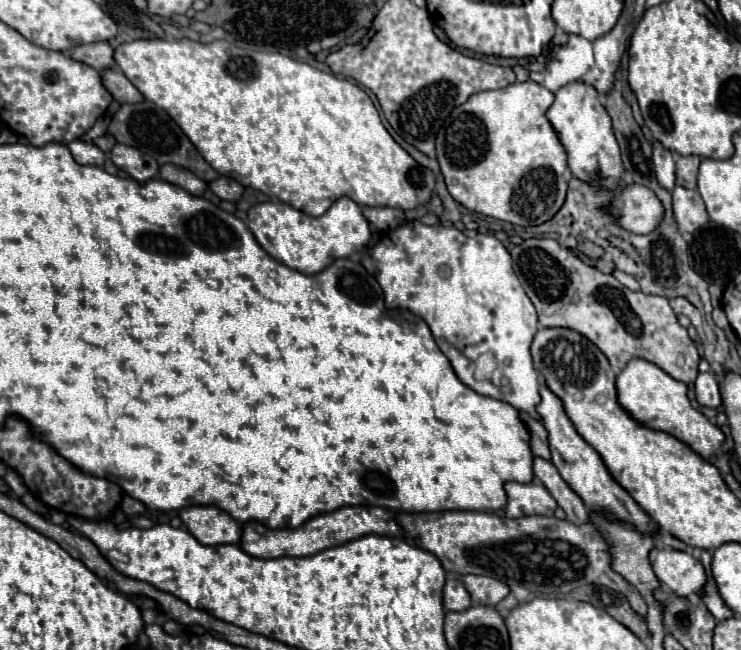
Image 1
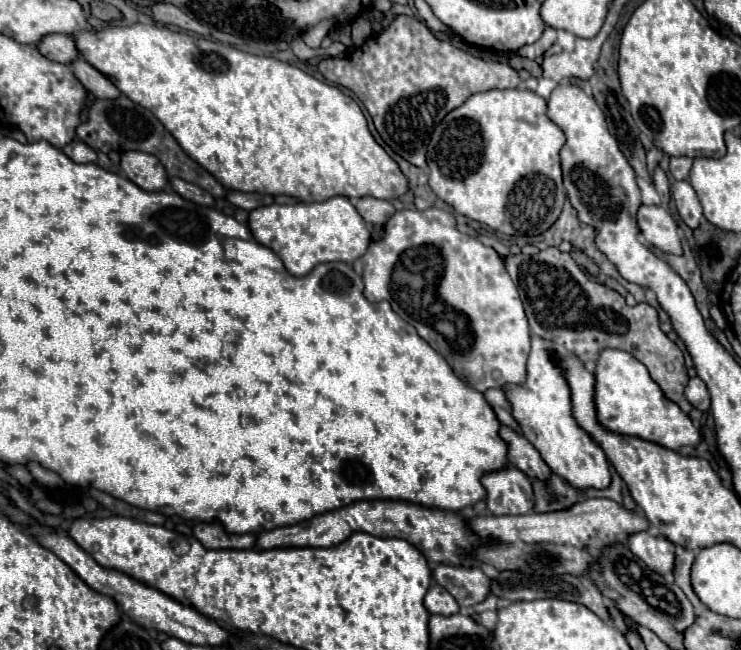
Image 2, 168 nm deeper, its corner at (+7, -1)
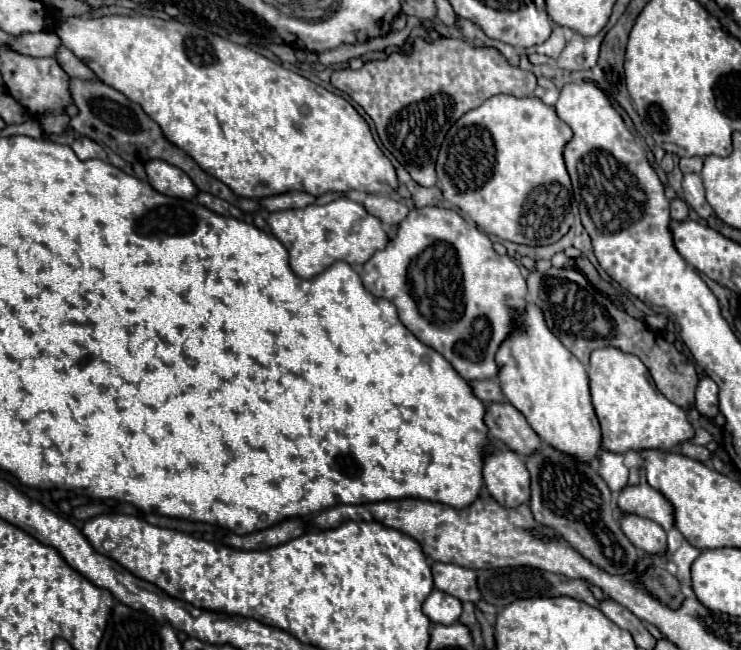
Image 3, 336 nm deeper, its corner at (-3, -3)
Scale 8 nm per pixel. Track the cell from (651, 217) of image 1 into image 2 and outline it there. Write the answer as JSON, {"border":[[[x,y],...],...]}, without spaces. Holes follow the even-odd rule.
{"border":[[[640,205],[636,223],[646,243],[668,253],[682,253],[680,237],[676,233],[676,221],[662,205]]]}

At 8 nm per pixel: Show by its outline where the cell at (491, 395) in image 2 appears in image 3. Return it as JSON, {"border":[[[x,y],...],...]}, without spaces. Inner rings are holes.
{"border":[[[468,381],[472,387],[472,393],[482,401],[482,403],[492,403],[492,401],[502,401],[502,391],[498,381]]]}

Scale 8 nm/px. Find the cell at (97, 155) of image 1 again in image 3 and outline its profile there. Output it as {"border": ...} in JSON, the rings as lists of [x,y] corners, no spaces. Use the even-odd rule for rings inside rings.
{"border":[[[76,137],[72,143],[72,149],[82,159],[94,159],[94,157],[98,157],[102,161],[106,159],[106,151],[96,141],[90,141],[88,137]]]}

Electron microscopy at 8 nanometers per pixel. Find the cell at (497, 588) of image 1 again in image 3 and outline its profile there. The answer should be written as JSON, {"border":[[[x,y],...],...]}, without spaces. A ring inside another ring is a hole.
{"border":[[[432,563],[434,587],[458,597],[460,601],[478,603],[480,593],[476,587],[476,573],[472,569],[462,569],[460,565]]]}

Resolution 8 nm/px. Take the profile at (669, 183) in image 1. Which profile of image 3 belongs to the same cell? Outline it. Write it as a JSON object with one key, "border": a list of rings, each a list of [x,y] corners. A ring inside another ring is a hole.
{"border":[[[674,199],[670,209],[672,209],[672,219],[674,219],[676,223],[680,223],[680,221],[686,221],[686,219],[688,219],[688,205],[686,205],[684,201]]]}

